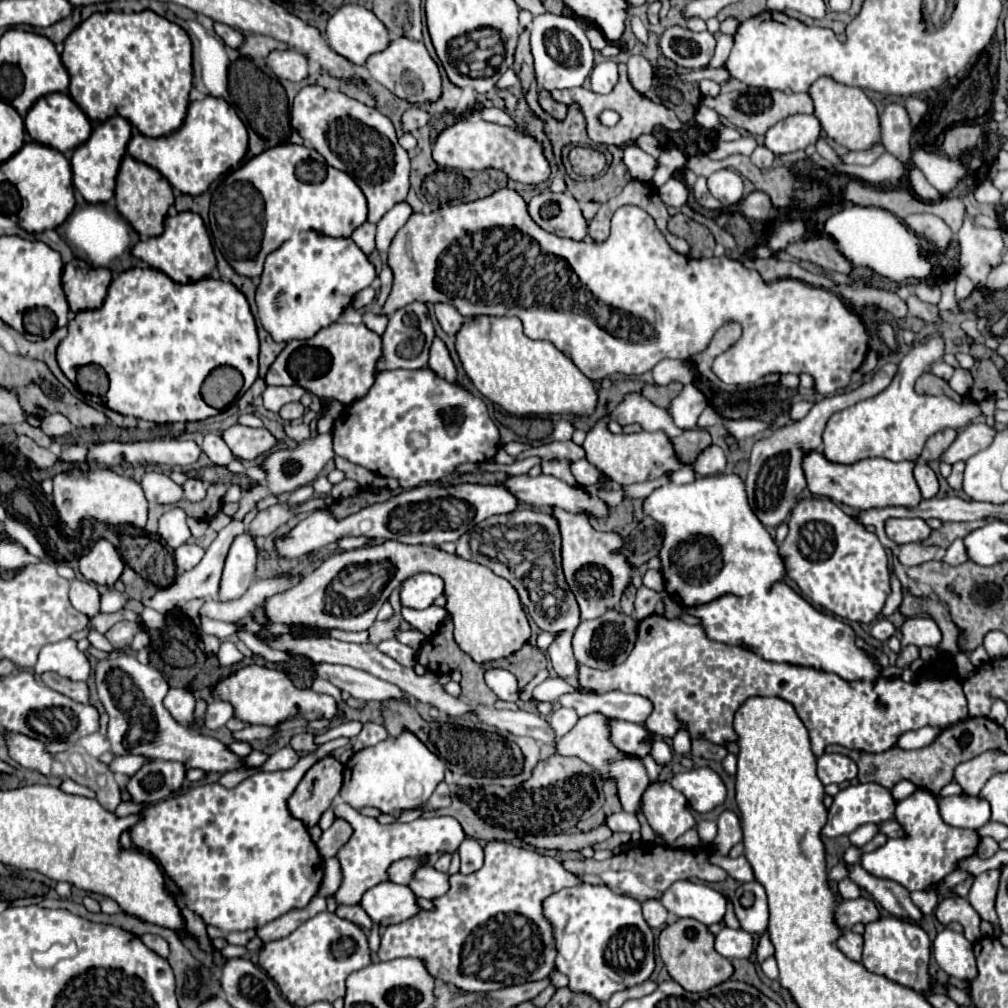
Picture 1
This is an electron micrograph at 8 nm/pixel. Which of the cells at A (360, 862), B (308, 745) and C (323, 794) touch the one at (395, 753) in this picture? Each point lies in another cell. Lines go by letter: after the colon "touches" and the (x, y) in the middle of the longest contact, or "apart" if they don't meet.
A: touches (350, 805)
B: apart
C: touches (341, 779)

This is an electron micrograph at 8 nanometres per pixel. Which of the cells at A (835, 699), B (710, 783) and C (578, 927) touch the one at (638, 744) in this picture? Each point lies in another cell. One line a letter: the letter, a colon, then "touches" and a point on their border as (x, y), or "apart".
A: touches (649, 730)
B: apart
C: apart

